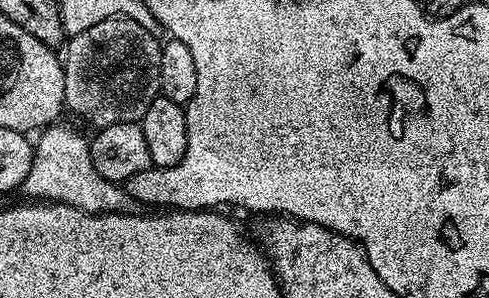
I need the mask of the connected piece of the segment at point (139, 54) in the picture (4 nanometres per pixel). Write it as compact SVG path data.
M125 16L111 17L88 27L81 34L68 37L64 45L63 63L65 65L65 108L75 115L82 116L94 129L115 126L119 122L140 122L147 114L147 106L156 96L161 95L159 82L159 62L161 61L162 41L156 40L154 33L144 29Z

